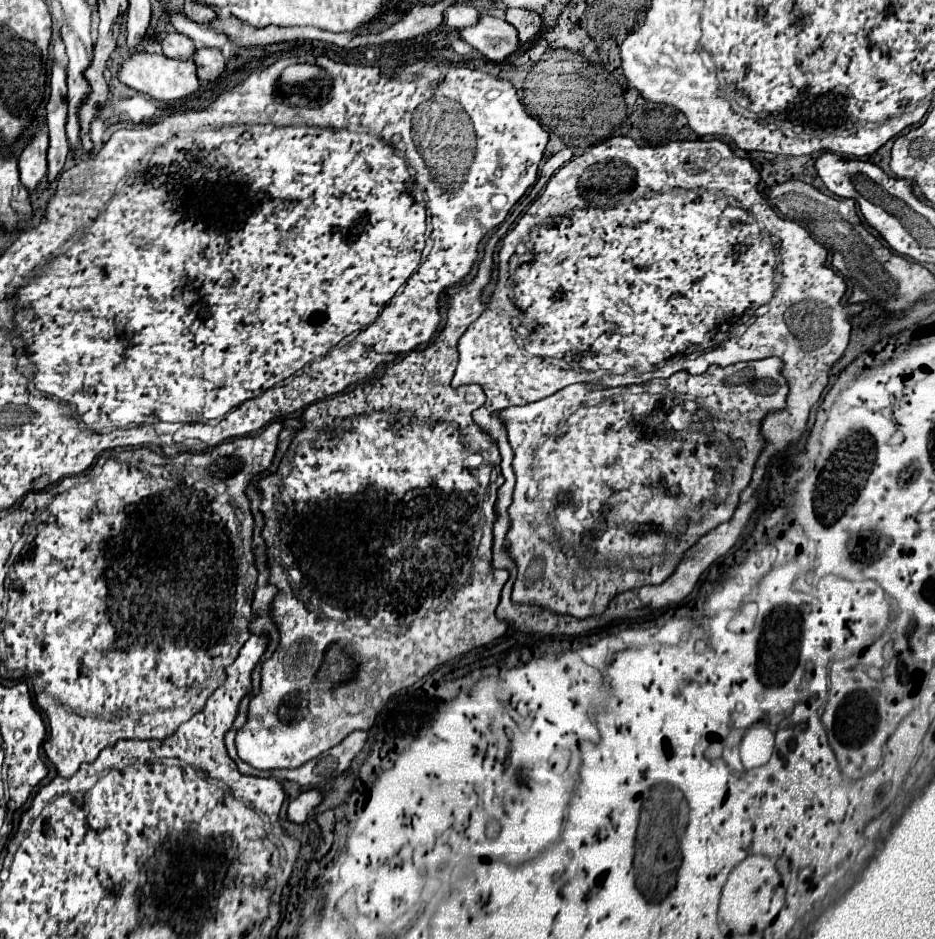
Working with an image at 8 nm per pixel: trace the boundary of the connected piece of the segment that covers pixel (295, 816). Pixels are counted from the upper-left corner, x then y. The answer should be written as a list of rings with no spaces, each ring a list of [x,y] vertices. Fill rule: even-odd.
[[[318,789],[304,791],[298,799],[290,801],[290,805],[288,805],[288,817],[290,817],[290,821],[304,823],[306,817],[322,803],[322,799],[324,799],[324,795]]]

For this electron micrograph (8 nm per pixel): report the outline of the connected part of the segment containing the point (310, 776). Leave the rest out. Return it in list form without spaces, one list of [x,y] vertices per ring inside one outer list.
[[[354,731],[348,735],[338,747],[332,747],[330,751],[322,753],[320,757],[312,759],[310,763],[298,767],[298,769],[274,769],[274,771],[258,771],[244,763],[242,759],[234,759],[238,769],[246,775],[258,775],[258,777],[274,777],[278,781],[296,781],[298,785],[318,785],[324,781],[336,779],[342,771],[346,771],[352,763],[352,759],[362,751],[366,745],[368,733],[366,731]]]

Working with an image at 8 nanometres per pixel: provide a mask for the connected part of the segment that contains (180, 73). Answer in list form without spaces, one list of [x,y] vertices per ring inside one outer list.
[[[134,53],[130,55],[120,73],[118,73],[120,81],[126,83],[128,87],[150,95],[152,99],[158,99],[162,103],[174,103],[180,99],[186,99],[190,95],[194,95],[200,89],[200,81],[196,75],[196,65],[192,61],[182,61],[182,59],[170,59],[164,55],[156,55],[156,53]]]

